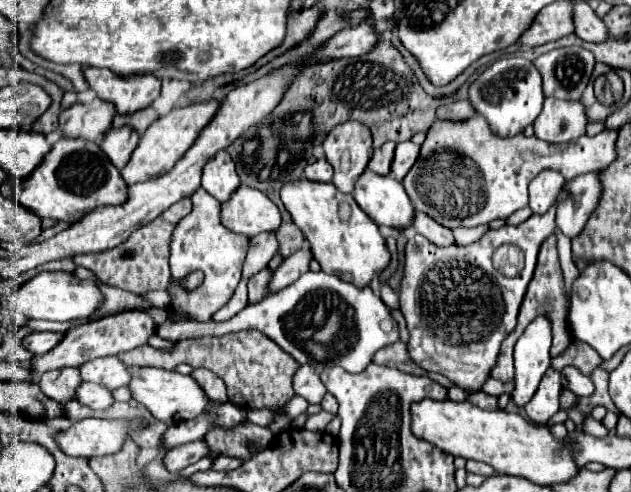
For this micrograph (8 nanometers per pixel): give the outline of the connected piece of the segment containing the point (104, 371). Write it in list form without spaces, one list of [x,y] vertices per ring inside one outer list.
[[[100,357],[80,365],[80,377],[82,381],[90,381],[90,383],[104,383],[104,387],[108,389],[124,387],[130,381],[130,373],[126,371],[126,365],[116,357]]]

